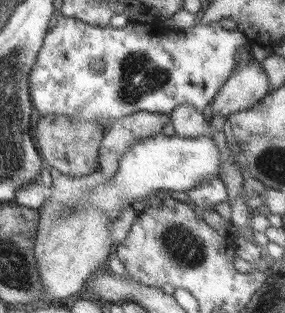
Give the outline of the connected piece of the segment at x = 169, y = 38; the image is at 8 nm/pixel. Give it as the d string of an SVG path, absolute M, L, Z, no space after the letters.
M55 16L56 26L46 32L44 44L30 74L32 105L36 105L36 117L64 115L72 118L96 121L108 130L115 120L135 112L146 111L170 114L180 104L190 104L208 114L212 99L241 62L240 54L250 38L240 29L227 30L218 22L198 24L176 31L160 22L140 23L129 20L124 28L92 26L80 19Z

